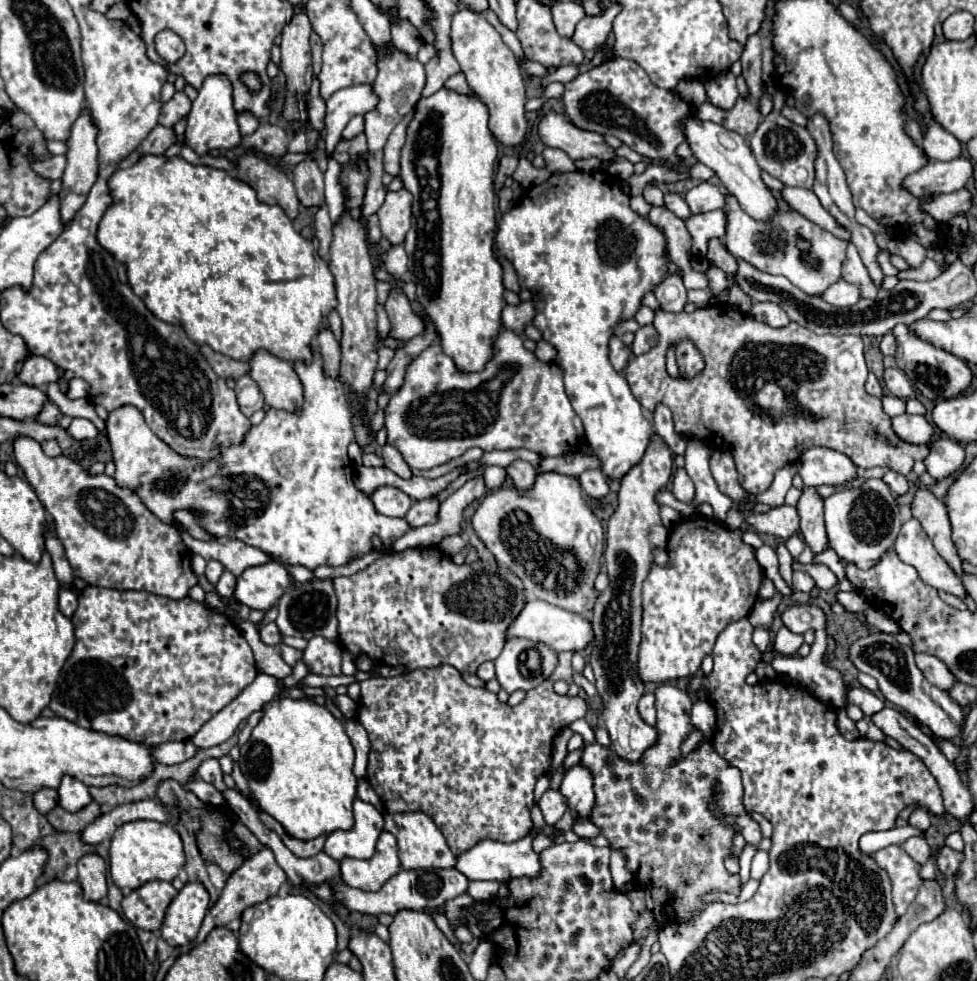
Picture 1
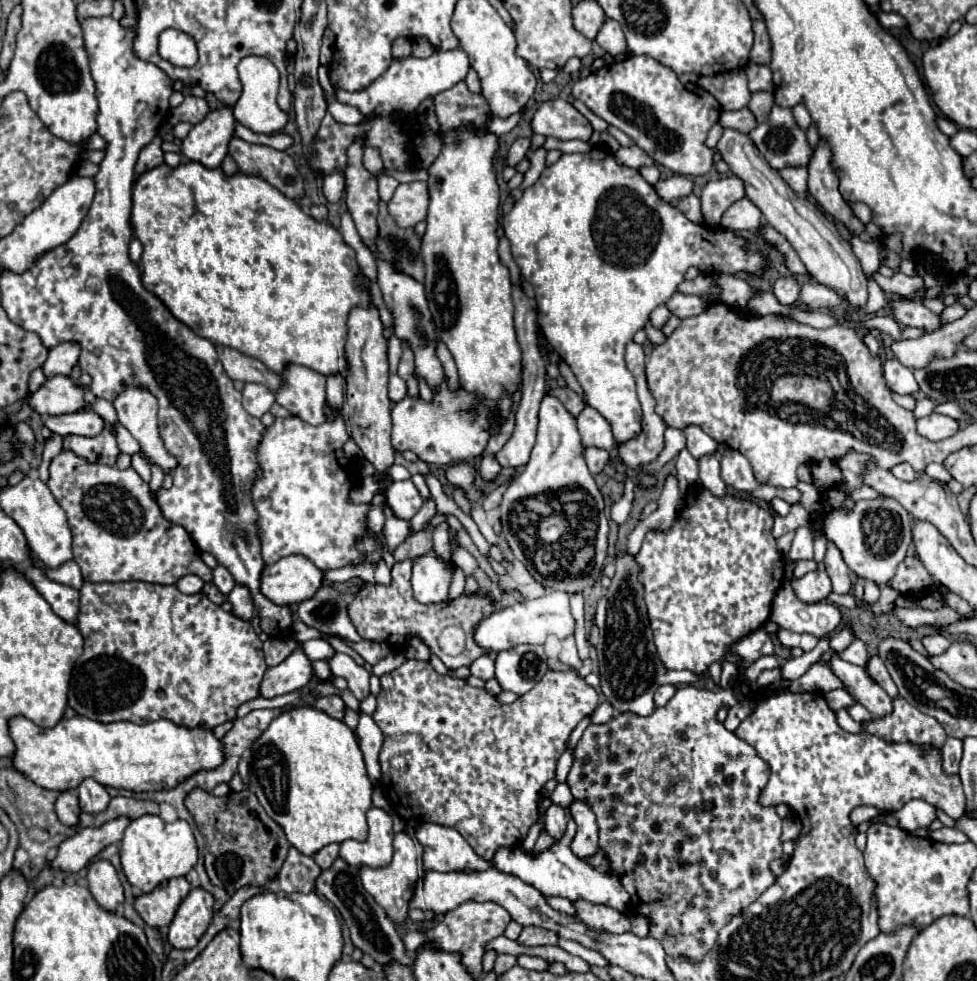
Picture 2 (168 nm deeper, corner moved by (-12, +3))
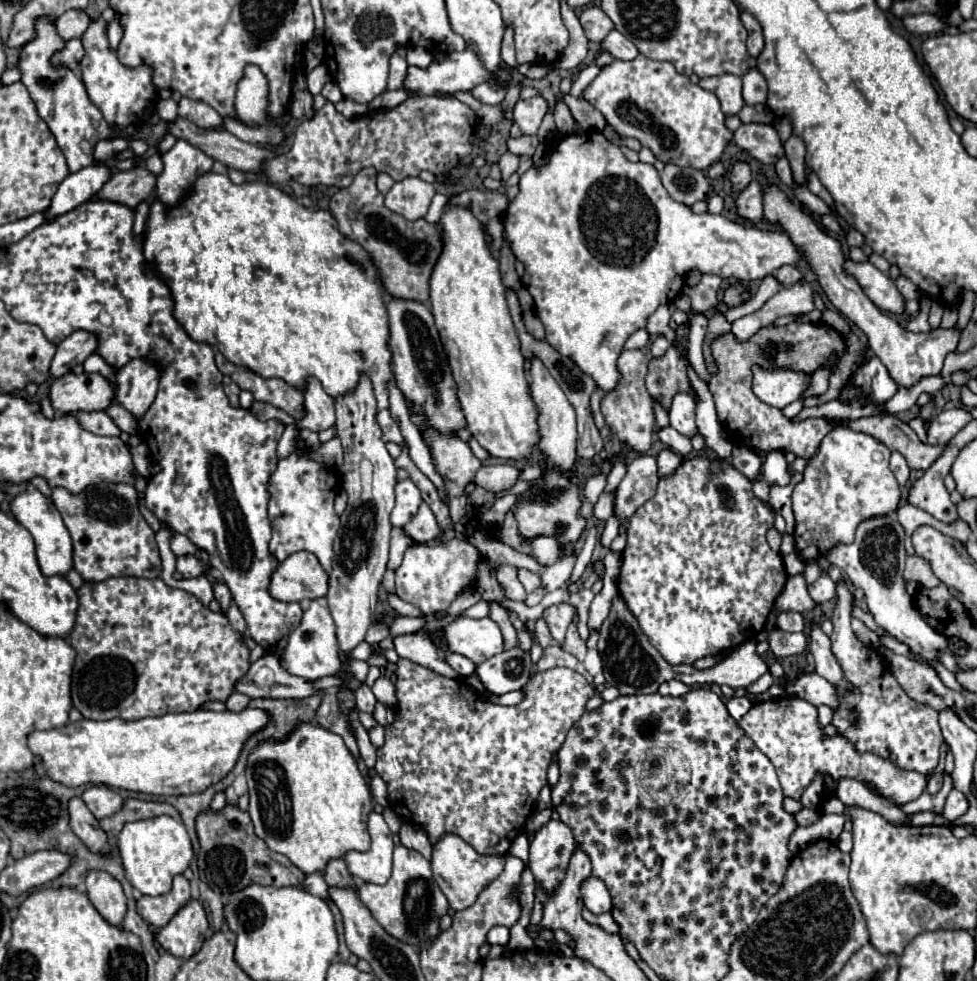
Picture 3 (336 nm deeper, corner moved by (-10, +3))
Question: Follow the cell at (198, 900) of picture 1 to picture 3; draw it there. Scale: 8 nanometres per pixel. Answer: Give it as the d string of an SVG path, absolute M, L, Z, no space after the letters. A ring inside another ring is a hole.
M198 899L188 901L172 921L160 929L158 943L178 959L190 959L204 943L208 919Z

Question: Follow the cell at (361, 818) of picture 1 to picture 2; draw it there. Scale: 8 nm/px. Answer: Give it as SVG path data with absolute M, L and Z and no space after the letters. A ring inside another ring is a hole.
M372 807L368 813L368 839L366 841L344 841L340 845L340 857L360 869L360 867L386 867L392 861L392 819L384 809Z

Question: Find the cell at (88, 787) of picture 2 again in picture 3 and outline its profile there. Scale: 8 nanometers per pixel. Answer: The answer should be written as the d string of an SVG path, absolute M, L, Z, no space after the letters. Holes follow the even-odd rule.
M88 787L84 793L82 793L82 799L86 803L86 807L90 809L90 813L98 819L102 817L110 817L114 815L120 807L122 807L122 797L110 789L110 787Z

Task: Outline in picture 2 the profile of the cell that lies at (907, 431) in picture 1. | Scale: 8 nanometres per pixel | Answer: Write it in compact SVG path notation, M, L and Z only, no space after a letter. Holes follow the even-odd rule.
M932 413L924 419L916 421L918 425L918 433L930 441L942 441L948 439L950 435L954 435L960 429L960 423L952 417L940 415L940 413Z

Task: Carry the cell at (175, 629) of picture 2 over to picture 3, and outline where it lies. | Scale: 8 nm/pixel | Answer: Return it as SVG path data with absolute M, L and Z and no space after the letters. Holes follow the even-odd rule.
M116 577L116 579L106 579L102 583L84 583L78 589L78 613L76 613L76 625L68 637L68 643L76 647L76 665L72 673L72 703L74 707L84 715L84 719L96 719L96 721L106 721L106 719L142 719L142 717L156 717L156 715L166 715L166 713L184 713L184 711L198 711L204 703L208 701L222 701L230 695L234 695L234 685L246 677L246 669L250 669L250 649L246 647L244 639L230 629L230 621L226 619L224 613L214 613L206 605L202 605L192 593L182 591L182 589L172 589L168 587L162 579L140 579L140 577Z

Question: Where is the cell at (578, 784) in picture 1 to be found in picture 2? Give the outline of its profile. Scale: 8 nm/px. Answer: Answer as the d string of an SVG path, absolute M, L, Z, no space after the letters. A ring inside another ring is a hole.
M574 801L570 805L570 813L578 825L576 835L570 843L570 849L578 859L588 859L598 851L596 815L588 809L588 805L584 805L584 801Z

